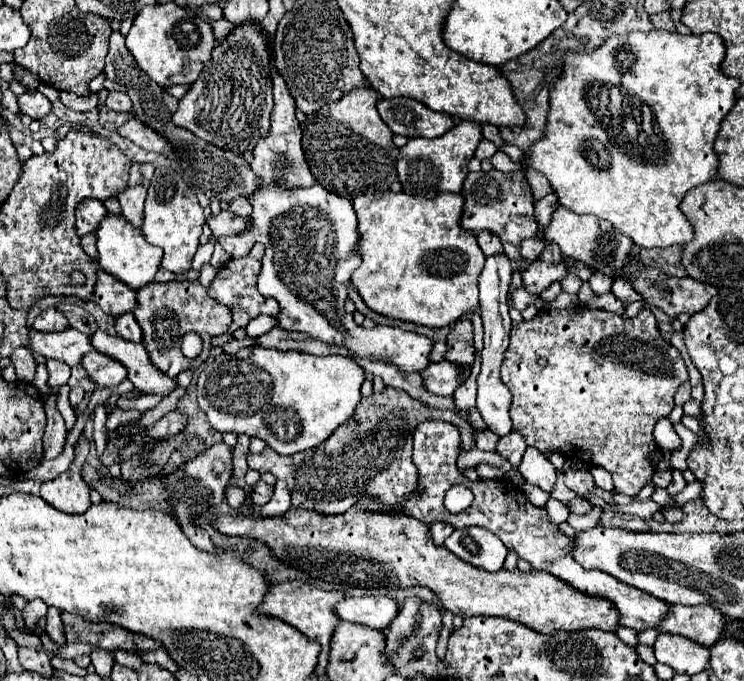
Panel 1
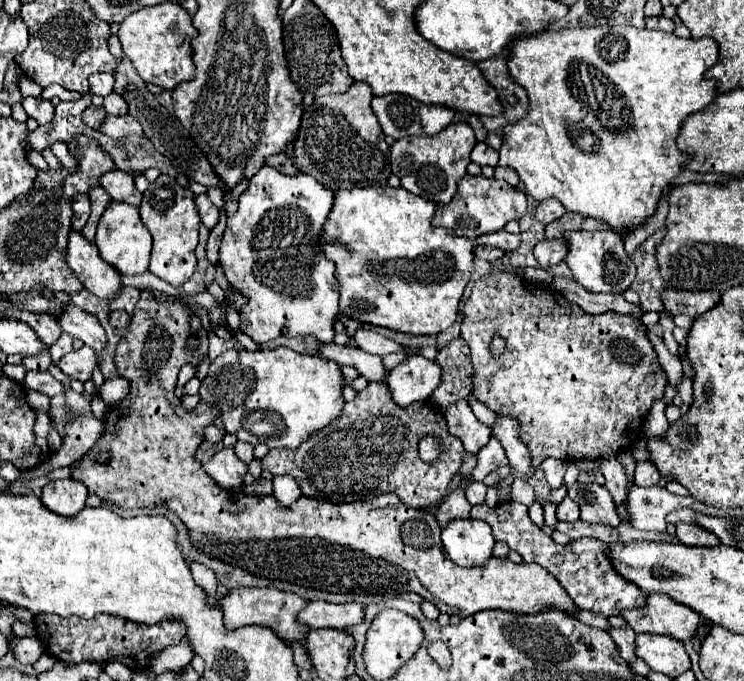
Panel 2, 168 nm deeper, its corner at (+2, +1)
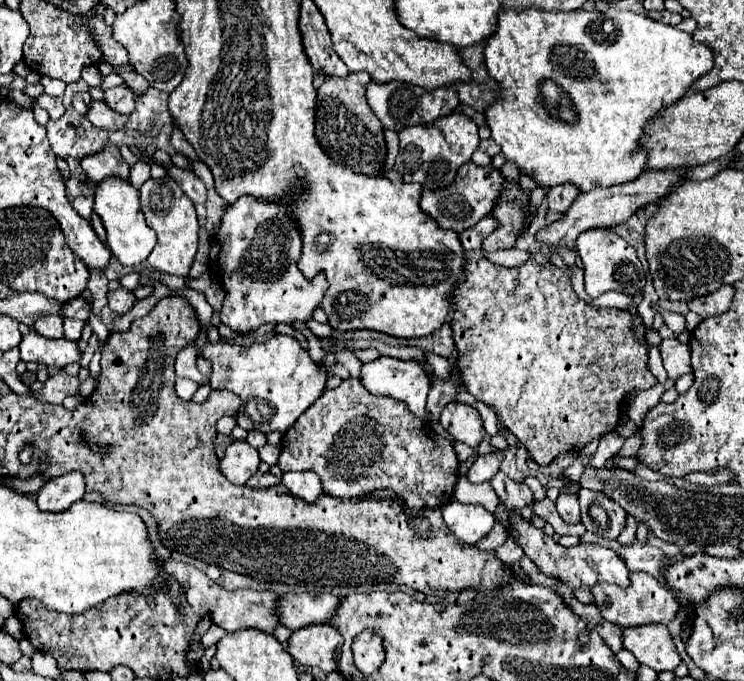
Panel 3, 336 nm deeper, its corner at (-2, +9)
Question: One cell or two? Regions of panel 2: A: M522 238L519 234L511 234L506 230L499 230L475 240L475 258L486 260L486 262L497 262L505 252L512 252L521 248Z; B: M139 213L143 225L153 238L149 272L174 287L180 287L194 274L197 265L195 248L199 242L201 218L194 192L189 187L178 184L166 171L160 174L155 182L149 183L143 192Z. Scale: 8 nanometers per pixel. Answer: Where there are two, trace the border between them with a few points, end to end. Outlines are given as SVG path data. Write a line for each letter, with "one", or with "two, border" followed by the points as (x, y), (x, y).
A: two, border (475, 244), (492, 245), (499, 247), (504, 252)
B: one

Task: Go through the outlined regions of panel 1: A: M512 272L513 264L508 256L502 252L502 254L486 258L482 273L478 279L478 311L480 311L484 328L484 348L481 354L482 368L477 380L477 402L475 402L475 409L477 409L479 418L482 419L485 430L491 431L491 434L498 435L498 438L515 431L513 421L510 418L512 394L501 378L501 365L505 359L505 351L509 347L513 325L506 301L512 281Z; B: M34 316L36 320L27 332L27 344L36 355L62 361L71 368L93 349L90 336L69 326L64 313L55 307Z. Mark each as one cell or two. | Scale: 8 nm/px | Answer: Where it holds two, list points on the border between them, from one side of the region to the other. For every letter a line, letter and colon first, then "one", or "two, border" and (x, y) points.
A: one
B: two, border (69, 326), (63, 330), (56, 331), (33, 329)

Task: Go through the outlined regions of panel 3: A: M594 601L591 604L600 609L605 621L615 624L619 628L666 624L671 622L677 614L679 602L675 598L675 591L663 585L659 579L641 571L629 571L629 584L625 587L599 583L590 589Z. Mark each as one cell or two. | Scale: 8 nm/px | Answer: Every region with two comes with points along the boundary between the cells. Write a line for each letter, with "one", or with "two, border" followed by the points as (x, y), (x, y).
A: one

